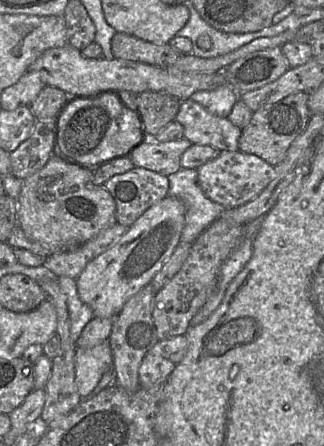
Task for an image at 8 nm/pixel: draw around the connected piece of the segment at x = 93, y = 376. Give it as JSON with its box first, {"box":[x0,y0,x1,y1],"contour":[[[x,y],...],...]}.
{"box":[74,342,113,400],"contour":[[[108,342],[93,348],[76,347],[74,356],[75,384],[82,400],[89,397],[104,373],[113,369],[113,356]]]}

